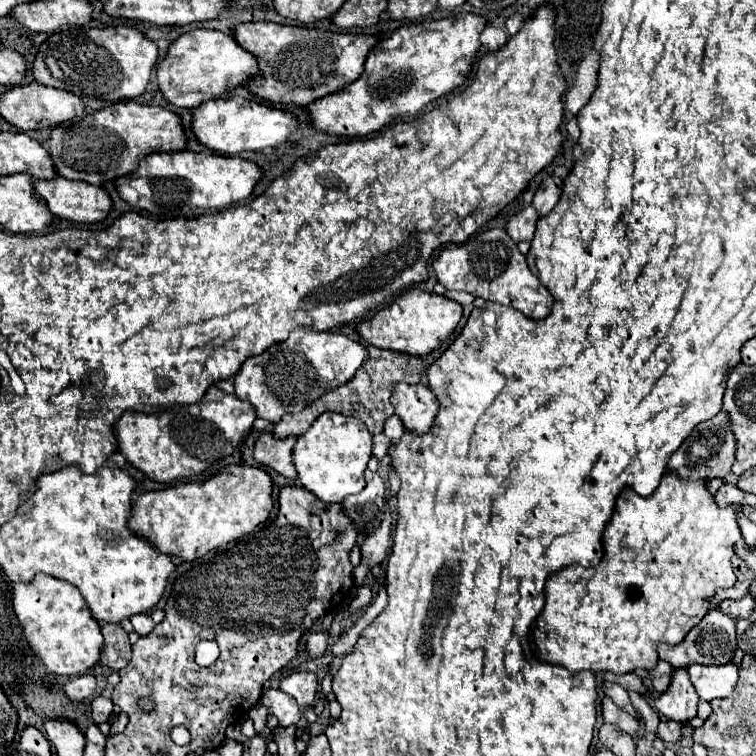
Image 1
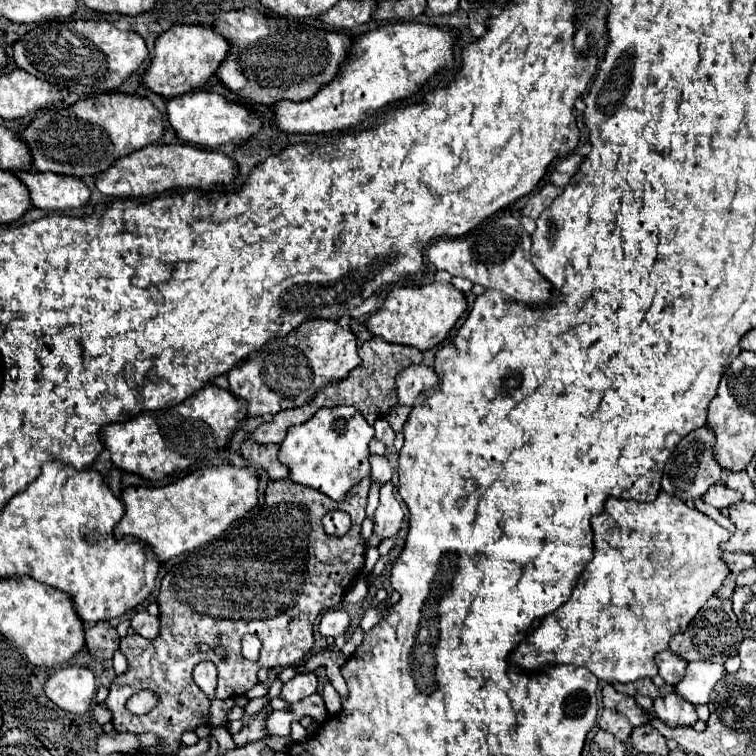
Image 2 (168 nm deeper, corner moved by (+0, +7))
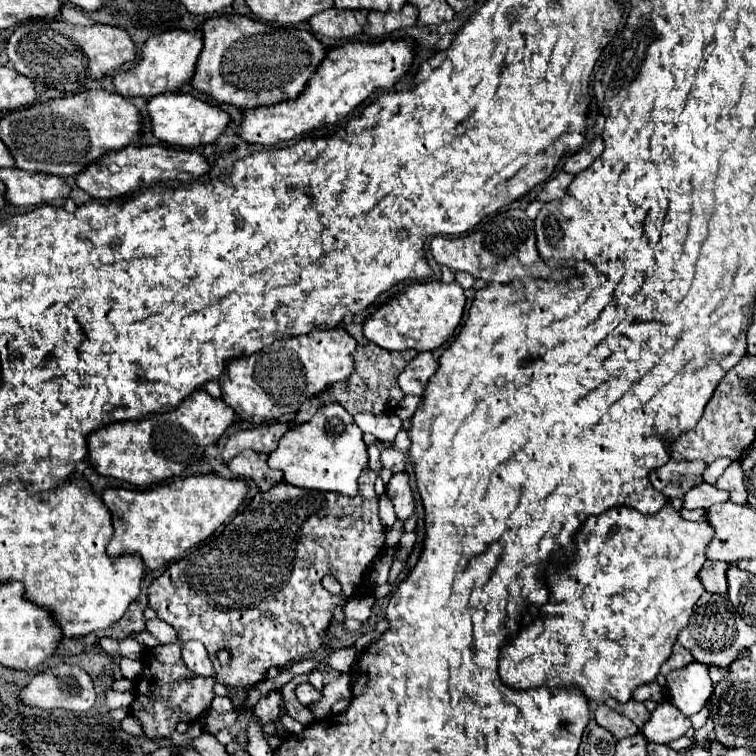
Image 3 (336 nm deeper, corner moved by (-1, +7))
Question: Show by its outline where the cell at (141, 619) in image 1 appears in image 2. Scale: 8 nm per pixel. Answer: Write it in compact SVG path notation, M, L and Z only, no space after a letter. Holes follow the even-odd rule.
M148 612L134 614L134 618L132 618L130 624L132 624L134 632L140 634L142 638L152 640L152 638L156 638L160 634L160 620L156 616L150 616Z

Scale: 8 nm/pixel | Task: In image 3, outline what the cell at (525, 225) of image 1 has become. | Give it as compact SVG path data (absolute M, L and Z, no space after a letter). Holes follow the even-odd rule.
M559 172L555 178L545 182L541 192L537 194L537 200L539 202L549 202L549 200L555 200L555 198L563 198L571 180L573 180L573 176L569 176L565 172Z

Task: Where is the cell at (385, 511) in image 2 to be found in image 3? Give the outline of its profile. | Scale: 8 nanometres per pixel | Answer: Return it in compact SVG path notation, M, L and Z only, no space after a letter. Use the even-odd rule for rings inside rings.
M405 472L391 476L387 484L387 496L393 502L397 520L407 520L413 514L415 498L413 498L413 490L409 486L409 478Z

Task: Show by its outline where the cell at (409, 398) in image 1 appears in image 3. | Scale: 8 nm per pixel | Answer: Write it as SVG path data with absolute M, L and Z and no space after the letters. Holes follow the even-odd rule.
M431 352L417 354L417 358L413 358L413 362L409 362L405 370L399 374L399 386L403 394L421 396L435 370L437 370L437 360L433 358Z

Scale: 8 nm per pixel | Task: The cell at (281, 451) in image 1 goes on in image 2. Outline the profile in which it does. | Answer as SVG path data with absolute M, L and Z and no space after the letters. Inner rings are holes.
M246 440L240 446L240 454L248 462L262 466L268 472L270 480L278 480L278 478L288 476L288 466L284 466L278 460L278 444L256 444L256 442Z

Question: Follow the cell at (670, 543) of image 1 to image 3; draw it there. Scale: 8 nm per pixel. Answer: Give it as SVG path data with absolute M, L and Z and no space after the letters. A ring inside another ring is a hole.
M665 504L657 514L653 516L645 516L629 506L615 506L599 516L589 516L581 528L581 532L577 532L577 554L571 558L571 562L567 566L561 566L561 568L549 568L549 574L547 574L547 586L551 590L551 596L549 596L549 602L545 606L541 606L541 614L537 620L533 620L529 626L523 626L517 634L517 638L513 638L505 650L501 652L501 658L499 658L499 676L501 680L511 686L511 688L537 688L537 686L549 686L549 688L555 688L555 686L571 686L571 684L577 684L581 686L581 690L587 694L589 700L595 700L595 702L605 702L607 698L615 698L619 702L627 702L631 698L631 692L641 686L641 684L647 684L647 682L653 682L655 676L659 674L661 670L661 664L671 656L671 648L677 640L677 634L687 626L691 614L693 614L693 606L695 602L699 600L699 596L705 592L701 580L699 580L699 572L703 568L703 562L707 560L705 556L705 546L713 540L713 526L709 522L687 522L681 518L681 514L671 506L671 504ZM617 526L617 534L609 534L609 530Z

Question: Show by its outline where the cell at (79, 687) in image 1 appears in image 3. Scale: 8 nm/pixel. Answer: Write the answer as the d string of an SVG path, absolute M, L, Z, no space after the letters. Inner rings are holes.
M63 664L57 670L45 670L33 676L33 680L21 690L21 700L27 706L39 706L39 708L63 708L71 712L85 712L95 704L95 690L91 676L79 668Z

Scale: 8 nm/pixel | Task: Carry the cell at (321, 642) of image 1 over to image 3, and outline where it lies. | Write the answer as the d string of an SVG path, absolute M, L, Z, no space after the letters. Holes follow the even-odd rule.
M365 594L365 596L357 596L357 598L347 600L345 606L343 606L345 620L353 618L353 620L359 620L359 622L367 622L369 612L371 612L371 606L373 606L371 594Z

